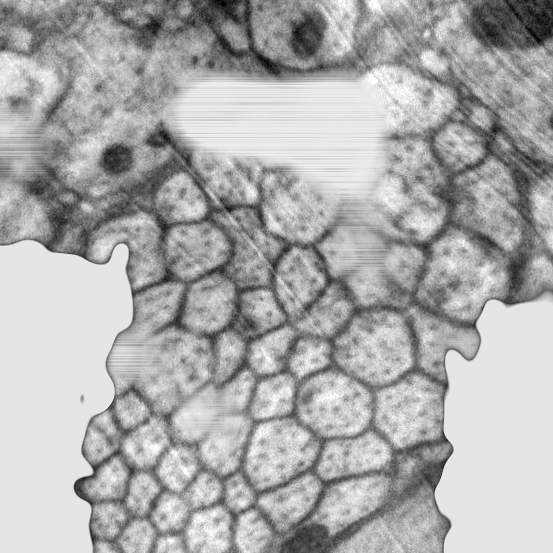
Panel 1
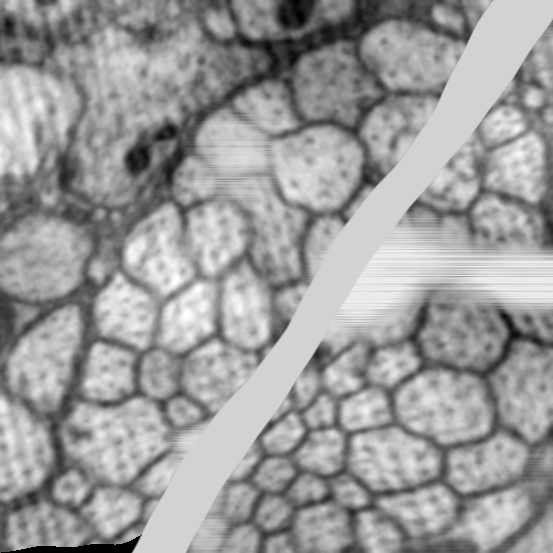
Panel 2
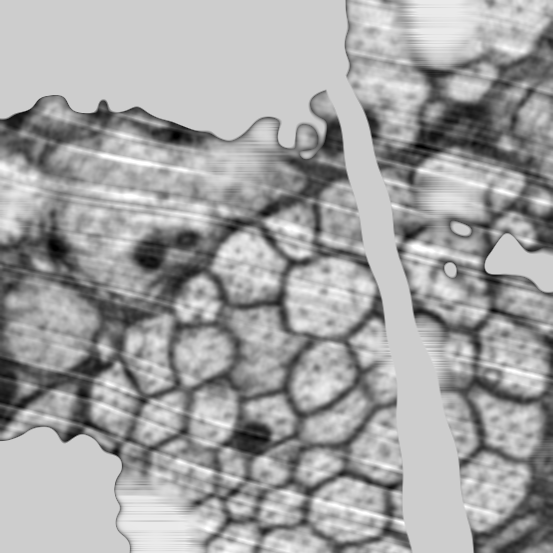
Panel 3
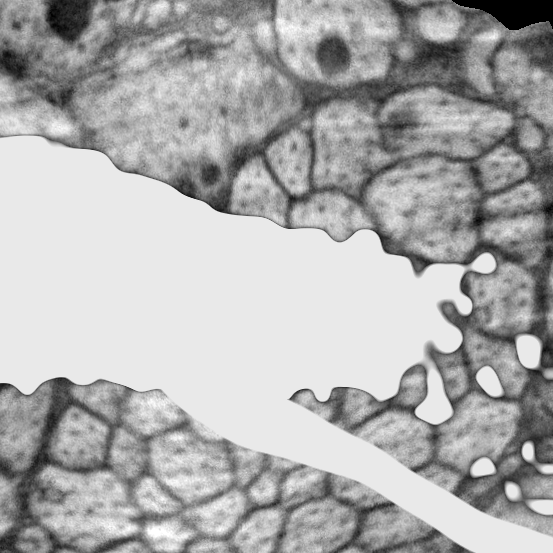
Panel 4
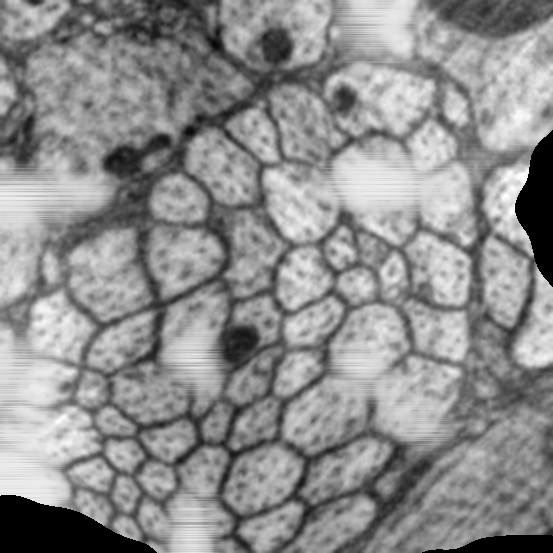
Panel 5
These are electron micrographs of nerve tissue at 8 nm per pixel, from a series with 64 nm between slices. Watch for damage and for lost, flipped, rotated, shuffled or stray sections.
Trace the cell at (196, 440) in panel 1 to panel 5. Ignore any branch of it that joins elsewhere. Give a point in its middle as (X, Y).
(166, 444)

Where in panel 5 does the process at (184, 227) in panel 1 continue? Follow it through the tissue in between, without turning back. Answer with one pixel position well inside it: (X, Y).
(190, 258)

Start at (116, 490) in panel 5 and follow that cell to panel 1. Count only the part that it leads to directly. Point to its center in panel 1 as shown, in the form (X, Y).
(145, 491)

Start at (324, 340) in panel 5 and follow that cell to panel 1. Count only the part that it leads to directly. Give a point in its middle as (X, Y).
(331, 318)

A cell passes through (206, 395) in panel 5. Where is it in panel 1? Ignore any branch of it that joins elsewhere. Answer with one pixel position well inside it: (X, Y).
(232, 348)

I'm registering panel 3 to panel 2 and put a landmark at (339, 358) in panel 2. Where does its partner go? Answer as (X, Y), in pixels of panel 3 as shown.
(277, 446)

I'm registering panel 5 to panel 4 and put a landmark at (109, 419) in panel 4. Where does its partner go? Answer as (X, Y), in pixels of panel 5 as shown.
(77, 363)

